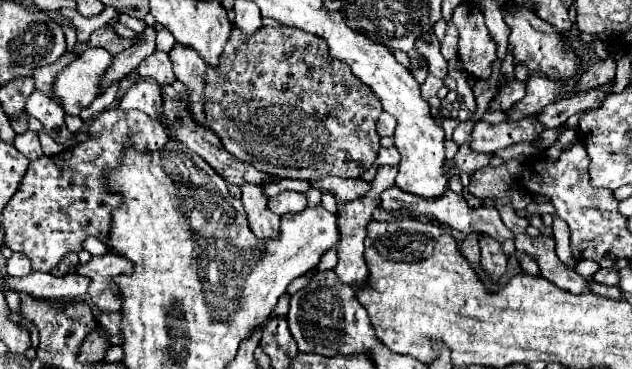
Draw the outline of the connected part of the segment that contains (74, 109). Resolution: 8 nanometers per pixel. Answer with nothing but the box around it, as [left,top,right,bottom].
[52,48,112,114]

